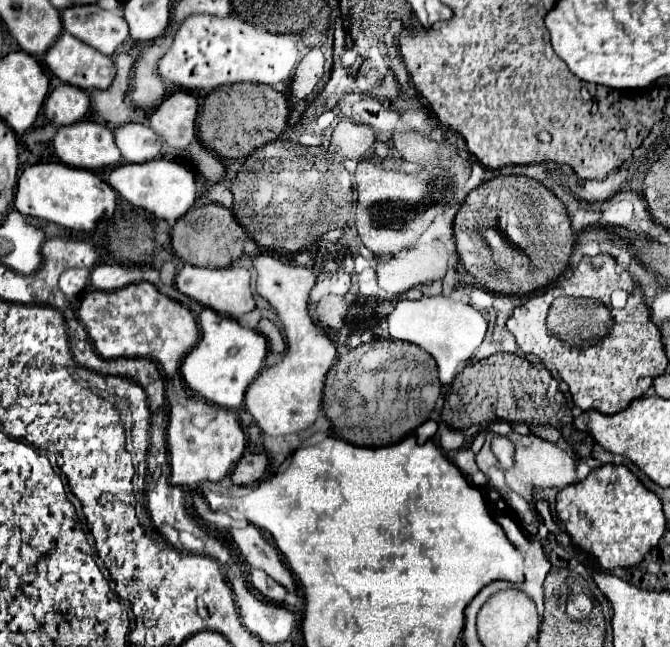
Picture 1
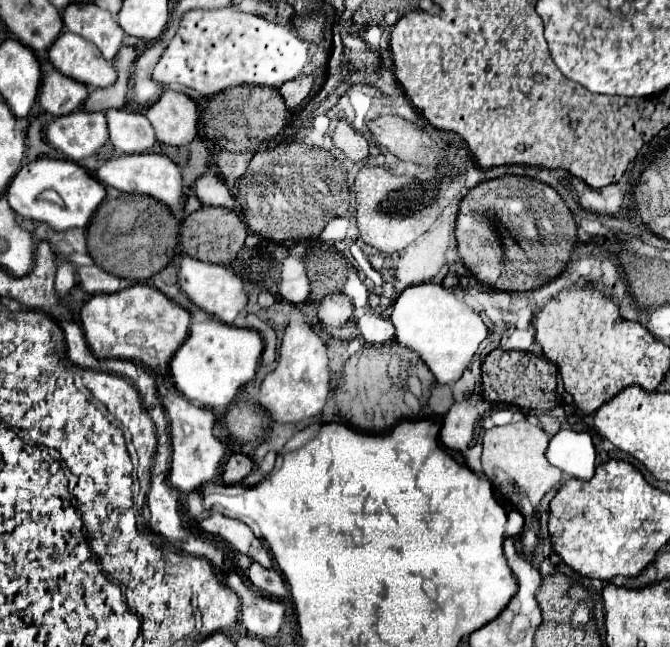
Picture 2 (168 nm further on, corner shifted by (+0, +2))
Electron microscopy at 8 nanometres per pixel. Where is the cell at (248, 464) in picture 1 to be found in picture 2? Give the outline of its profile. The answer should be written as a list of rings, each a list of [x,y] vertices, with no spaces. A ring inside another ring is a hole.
[[[231,454],[227,464],[225,464],[225,472],[223,472],[223,482],[225,484],[237,484],[241,482],[243,478],[247,478],[253,470],[253,460],[245,454]]]

